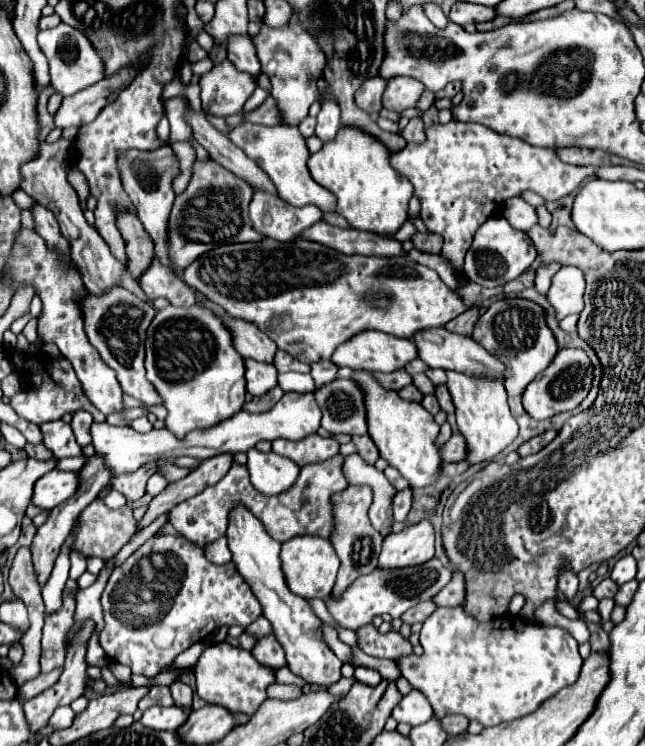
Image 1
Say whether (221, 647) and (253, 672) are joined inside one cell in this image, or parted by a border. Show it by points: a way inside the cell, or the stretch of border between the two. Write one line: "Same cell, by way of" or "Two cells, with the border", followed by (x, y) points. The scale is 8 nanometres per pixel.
Same cell, by way of (231, 668)

